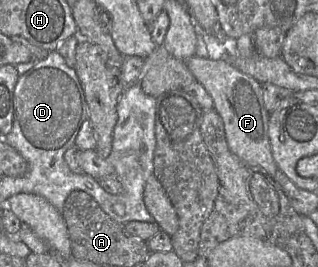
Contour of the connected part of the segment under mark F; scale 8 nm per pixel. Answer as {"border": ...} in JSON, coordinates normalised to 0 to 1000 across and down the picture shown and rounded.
{"border":[[[610,206],[582,240],[670,371],[673,412],[701,453],[720,562],[767,607],[824,625],[858,663],[877,629],[852,573],[843,509],[849,419],[827,382],[821,311],[748,262],[720,225],[670,225]]]}

